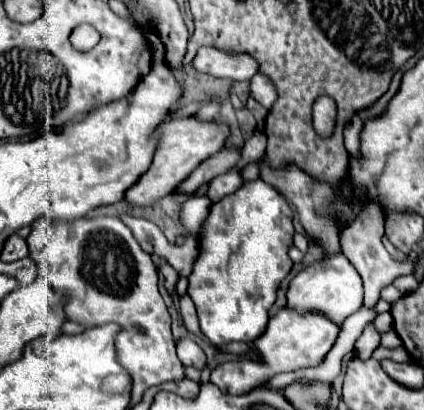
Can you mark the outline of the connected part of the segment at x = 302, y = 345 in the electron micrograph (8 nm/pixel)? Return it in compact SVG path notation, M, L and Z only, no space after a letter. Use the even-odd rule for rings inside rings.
M280 309L270 321L266 331L254 341L258 359L238 359L238 361L226 361L212 369L210 381L218 385L222 391L232 393L248 393L256 387L268 385L270 379L278 373L290 373L304 367L316 367L326 357L326 353L332 349L340 327L336 327L332 321L318 313L308 315L296 315L290 309ZM240 371L240 375L238 375ZM232 383L232 385L230 385Z

